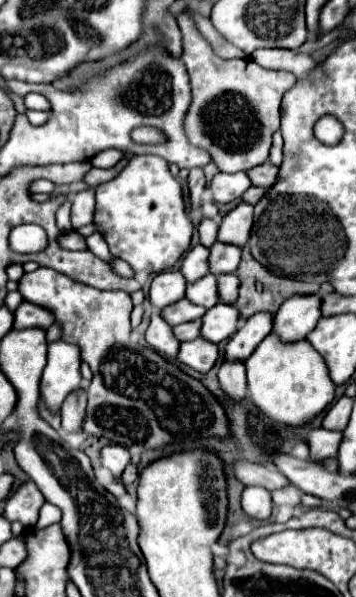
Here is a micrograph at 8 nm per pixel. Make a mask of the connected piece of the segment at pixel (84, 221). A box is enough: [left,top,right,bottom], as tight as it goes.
[71,189,95,229]

